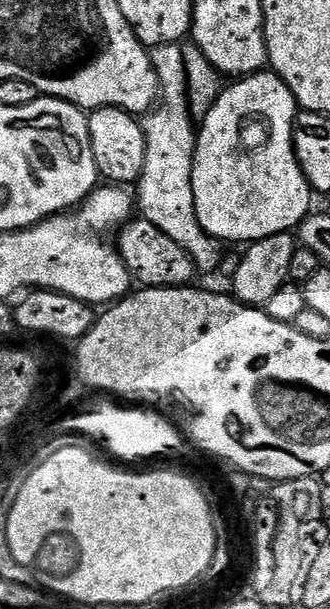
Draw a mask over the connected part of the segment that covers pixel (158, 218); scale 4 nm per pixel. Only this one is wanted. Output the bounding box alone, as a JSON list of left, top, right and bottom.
[136,126,224,272]

